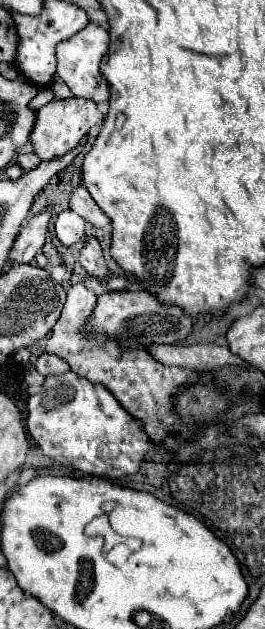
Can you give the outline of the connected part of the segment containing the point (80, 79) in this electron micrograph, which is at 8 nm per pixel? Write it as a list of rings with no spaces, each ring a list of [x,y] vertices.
[[[88,24],[88,28],[82,28],[68,40],[60,42],[56,46],[56,58],[58,58],[58,76],[66,82],[66,86],[72,90],[74,96],[82,96],[94,102],[104,102],[110,98],[110,88],[106,78],[100,72],[100,60],[108,54],[110,36],[104,28]]]

